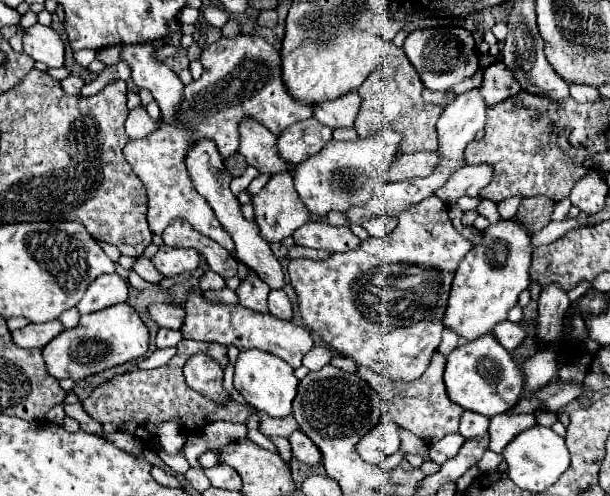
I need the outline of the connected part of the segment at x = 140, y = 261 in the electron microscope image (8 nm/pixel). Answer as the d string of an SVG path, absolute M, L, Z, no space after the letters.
M139 256L133 270L147 282L153 282L153 284L159 284L165 276L155 268L155 264L151 264L151 260L147 260L145 256Z

